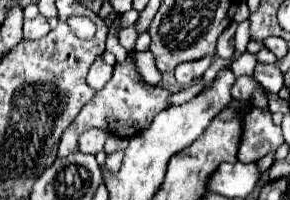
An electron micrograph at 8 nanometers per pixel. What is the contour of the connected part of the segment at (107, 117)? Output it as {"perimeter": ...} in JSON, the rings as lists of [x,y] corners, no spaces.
{"perimeter":[[[128,54],[128,58],[122,64],[114,66],[112,80],[94,94],[90,104],[86,104],[86,108],[82,108],[82,112],[78,114],[78,120],[74,120],[74,124],[70,124],[70,128],[66,128],[66,132],[62,134],[62,140],[60,140],[58,156],[62,158],[62,156],[76,152],[78,136],[90,128],[100,128],[110,134],[116,132],[118,138],[130,138],[130,136],[138,134],[140,130],[148,128],[150,122],[154,120],[154,116],[168,106],[168,98],[170,98],[170,90],[166,90],[162,86],[150,86],[138,76],[138,72],[134,70],[134,64],[132,64],[132,56]]]}

